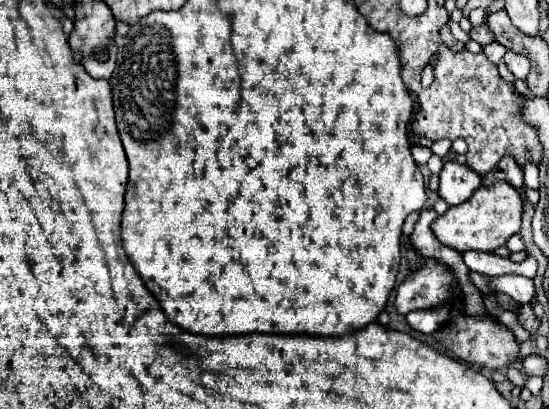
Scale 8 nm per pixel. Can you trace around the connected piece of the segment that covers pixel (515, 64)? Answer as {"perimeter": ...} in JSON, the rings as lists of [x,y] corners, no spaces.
{"perimeter":[[[507,52],[503,60],[505,60],[507,68],[513,72],[515,78],[519,78],[519,80],[527,78],[527,74],[529,74],[529,60],[525,56],[521,56],[517,52]]]}

